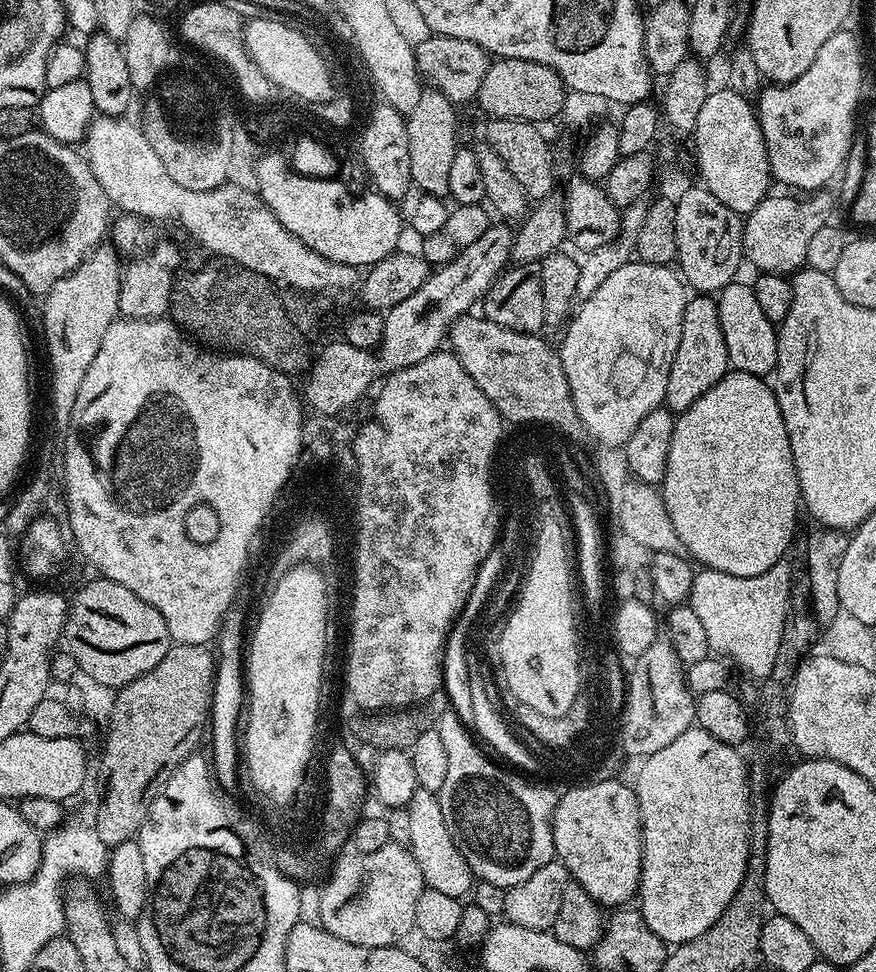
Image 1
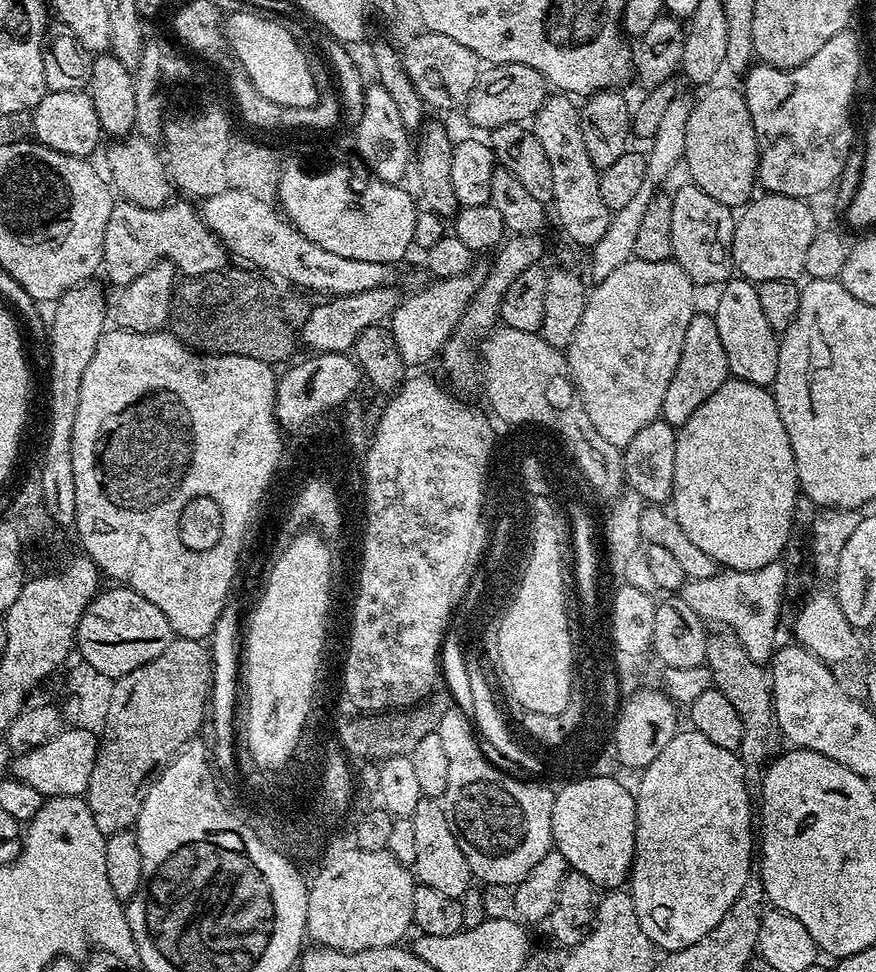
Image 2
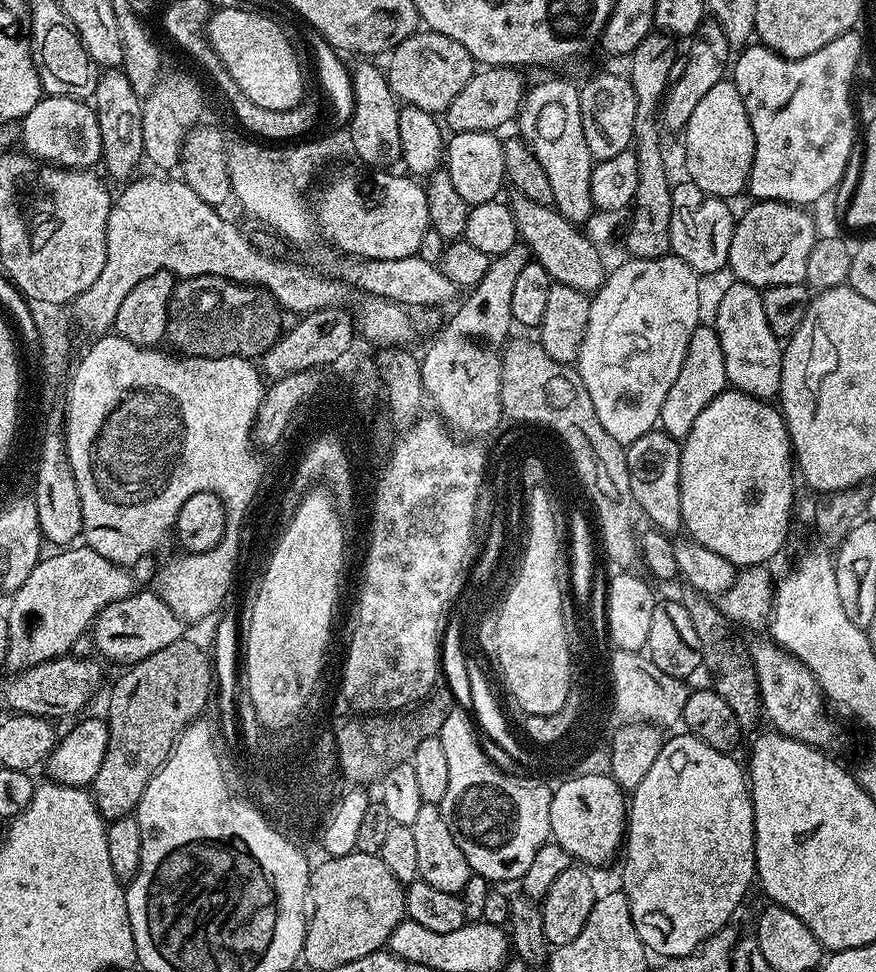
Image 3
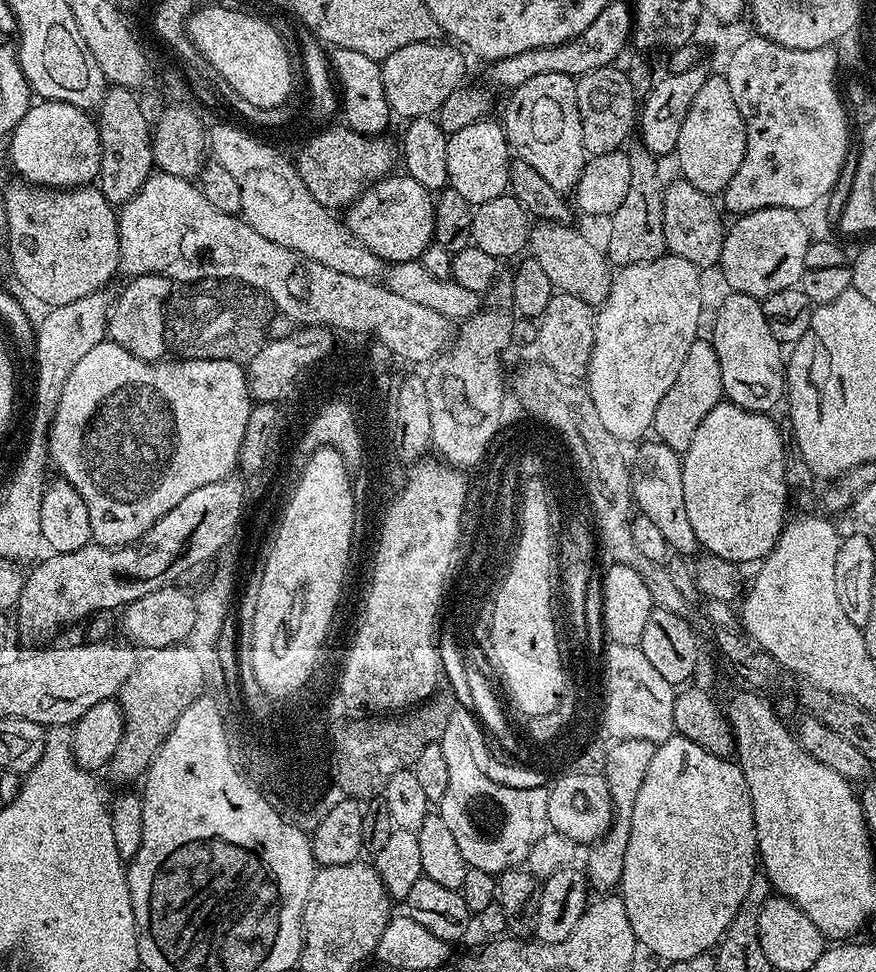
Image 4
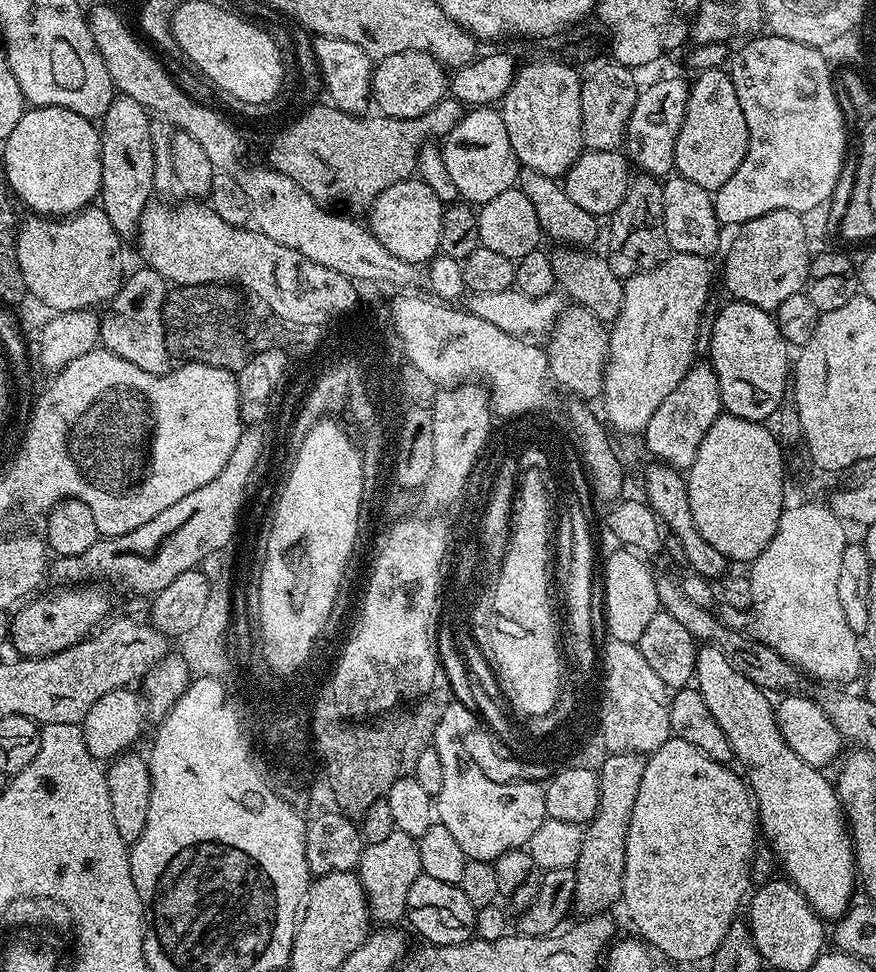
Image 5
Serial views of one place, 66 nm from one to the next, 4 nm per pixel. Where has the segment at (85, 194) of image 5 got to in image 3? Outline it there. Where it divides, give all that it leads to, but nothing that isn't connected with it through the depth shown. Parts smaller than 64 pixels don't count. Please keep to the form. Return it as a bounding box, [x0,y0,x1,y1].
[22,95,102,170]

